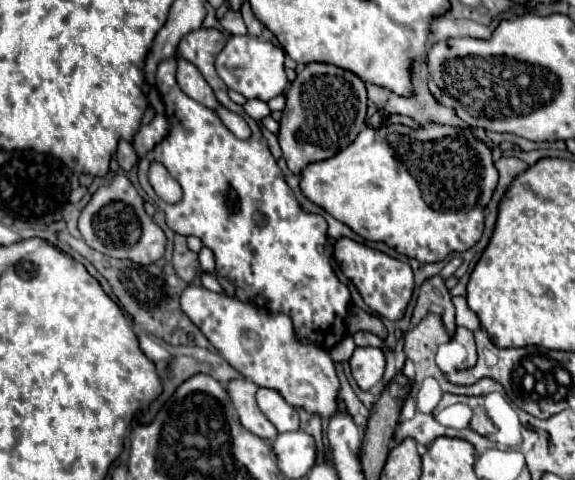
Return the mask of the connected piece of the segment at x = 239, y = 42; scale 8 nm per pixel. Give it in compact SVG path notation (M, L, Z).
M232 35L228 39L226 47L216 57L216 71L230 89L242 93L246 99L270 101L272 97L284 93L288 85L288 77L284 71L284 49L250 35Z

